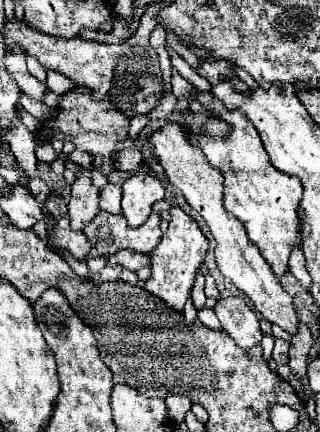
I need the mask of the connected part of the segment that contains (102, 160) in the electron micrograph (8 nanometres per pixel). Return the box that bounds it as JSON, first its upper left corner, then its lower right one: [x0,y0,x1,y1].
[43,88,129,172]

